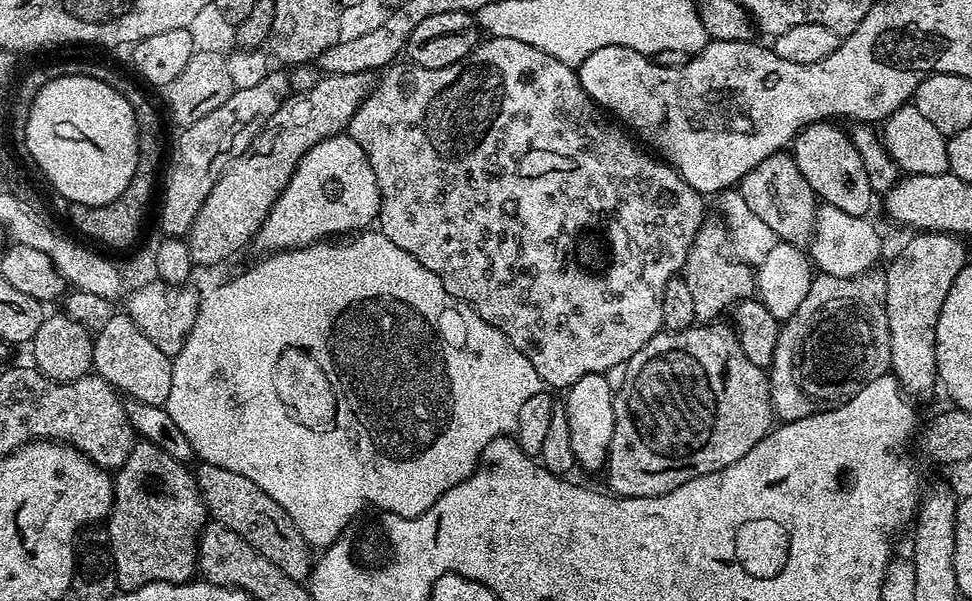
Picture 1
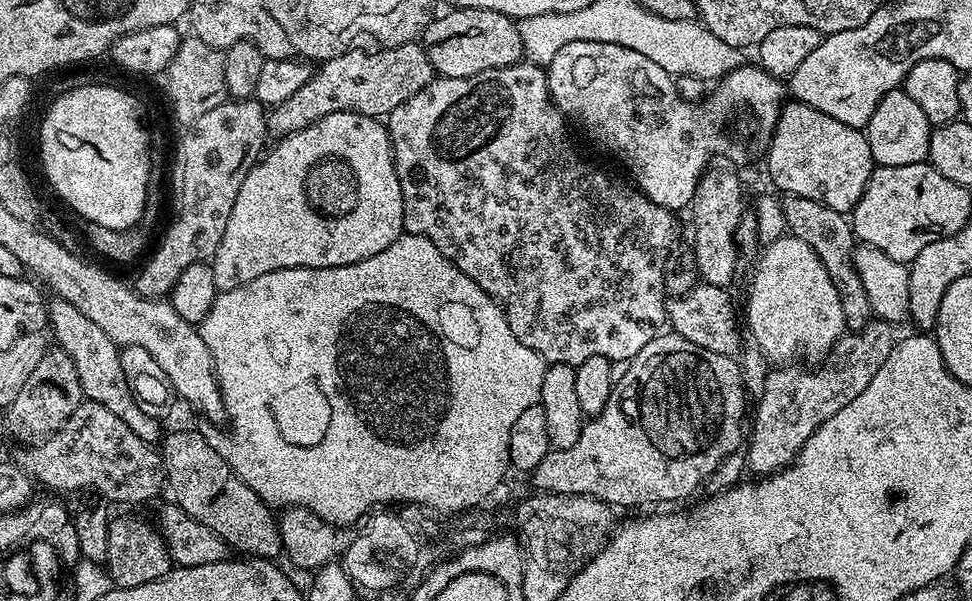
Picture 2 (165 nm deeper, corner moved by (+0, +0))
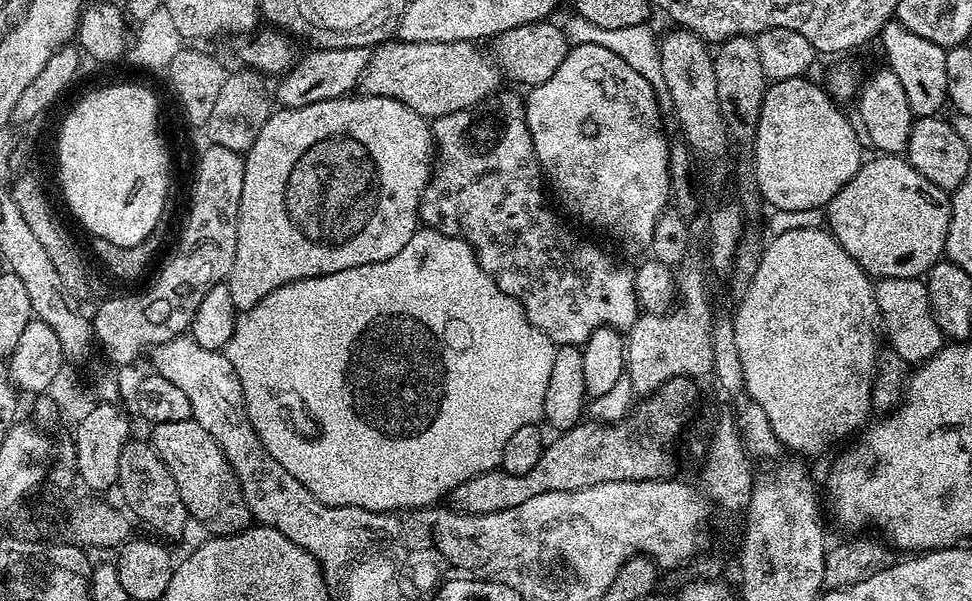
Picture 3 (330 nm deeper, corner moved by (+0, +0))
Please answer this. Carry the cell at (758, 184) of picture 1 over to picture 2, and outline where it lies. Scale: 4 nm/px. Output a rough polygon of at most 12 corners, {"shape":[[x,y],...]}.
{"shape":[[785,195],[788,232],[826,266],[844,326],[873,319],[858,278],[849,217],[810,198]]}

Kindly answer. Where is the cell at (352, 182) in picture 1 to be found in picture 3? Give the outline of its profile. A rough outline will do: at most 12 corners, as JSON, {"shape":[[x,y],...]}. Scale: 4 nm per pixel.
{"shape":[[363,94],[273,111],[244,159],[245,312],[394,258],[429,121]]}

